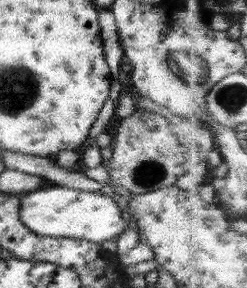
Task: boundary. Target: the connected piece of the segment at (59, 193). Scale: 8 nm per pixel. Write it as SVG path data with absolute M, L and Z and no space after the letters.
M48 184L19 197L21 222L39 236L78 238L101 245L105 240L115 240L126 229L117 203L101 192L83 192Z

